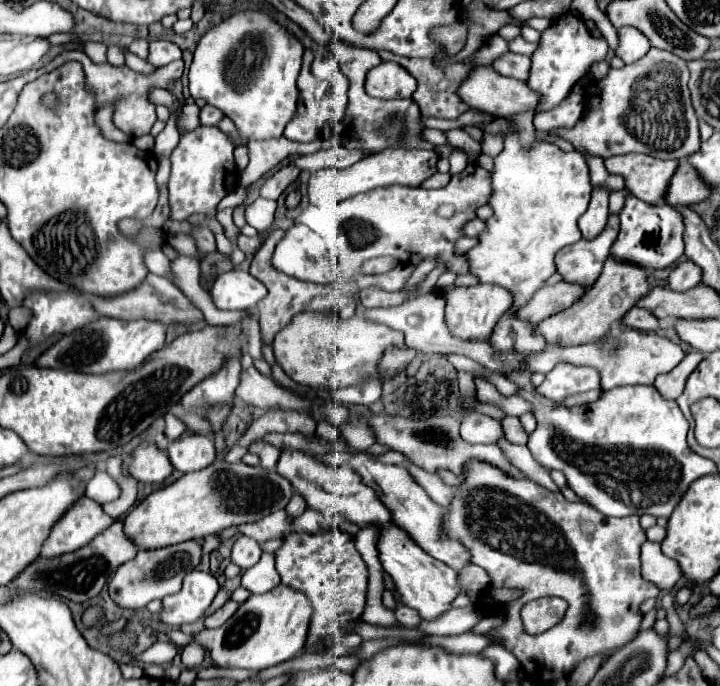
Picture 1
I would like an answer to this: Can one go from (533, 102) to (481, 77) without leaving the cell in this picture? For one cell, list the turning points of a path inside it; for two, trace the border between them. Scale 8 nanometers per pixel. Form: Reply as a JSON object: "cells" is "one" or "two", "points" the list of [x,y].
{"cells":"one","points":[[506,103]]}

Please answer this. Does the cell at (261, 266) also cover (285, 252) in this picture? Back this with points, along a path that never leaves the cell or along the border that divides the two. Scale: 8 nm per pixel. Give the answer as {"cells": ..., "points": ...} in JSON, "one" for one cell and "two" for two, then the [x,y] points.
{"cells":"two","points":[[285,232],[284,238],[276,246],[272,258],[273,267],[277,271],[301,281],[318,284],[333,283]]}

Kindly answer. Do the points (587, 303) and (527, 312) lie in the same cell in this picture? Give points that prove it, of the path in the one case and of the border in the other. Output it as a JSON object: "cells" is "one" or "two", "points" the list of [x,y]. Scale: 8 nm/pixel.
{"cells":"two","points":[[535,325],[548,318],[549,315],[565,310],[565,307],[572,306],[587,289]]}

